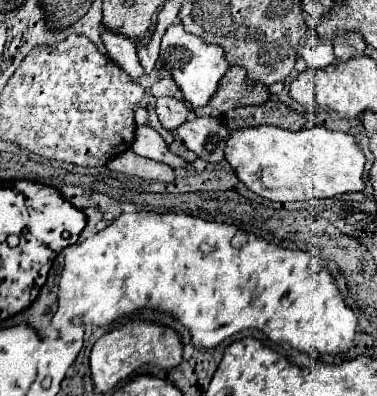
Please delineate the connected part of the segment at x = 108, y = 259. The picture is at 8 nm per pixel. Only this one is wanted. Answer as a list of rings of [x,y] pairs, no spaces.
[[[131,211],[131,213],[121,213],[109,227],[105,227],[103,231],[95,233],[93,237],[85,239],[83,243],[75,243],[63,249],[65,255],[65,265],[61,271],[61,281],[59,281],[59,311],[53,317],[51,327],[61,331],[71,327],[73,319],[79,317],[85,325],[91,327],[105,327],[111,325],[113,321],[125,317],[127,313],[133,313],[137,309],[143,307],[151,307],[151,309],[161,309],[167,313],[173,313],[177,321],[181,321],[193,337],[193,345],[197,349],[213,349],[217,347],[223,339],[231,337],[233,333],[239,333],[243,329],[261,329],[267,337],[271,337],[271,341],[275,343],[287,343],[297,351],[307,351],[307,353],[345,353],[351,345],[353,345],[353,337],[355,337],[355,327],[357,327],[357,315],[353,313],[351,307],[345,305],[343,295],[339,293],[335,279],[329,273],[329,267],[315,255],[311,255],[309,251],[301,251],[301,249],[285,249],[279,247],[275,243],[265,241],[263,237],[257,237],[253,233],[249,233],[249,239],[245,245],[235,247],[233,245],[233,237],[237,233],[235,225],[227,225],[227,223],[219,223],[219,221],[205,221],[201,217],[193,217],[193,215],[185,215],[185,213],[151,213],[151,211]]]

